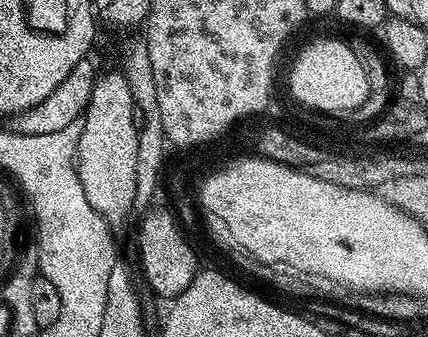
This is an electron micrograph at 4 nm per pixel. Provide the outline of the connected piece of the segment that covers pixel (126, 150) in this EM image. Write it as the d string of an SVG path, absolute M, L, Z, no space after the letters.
M120 69L96 76L96 83L86 105L77 142L75 166L91 209L111 225L121 223L135 211L136 161L139 152L139 112L133 106L131 89Z

